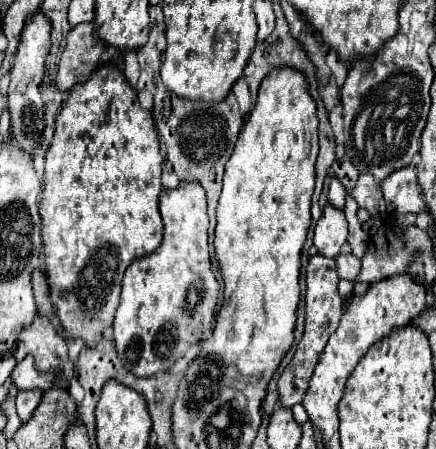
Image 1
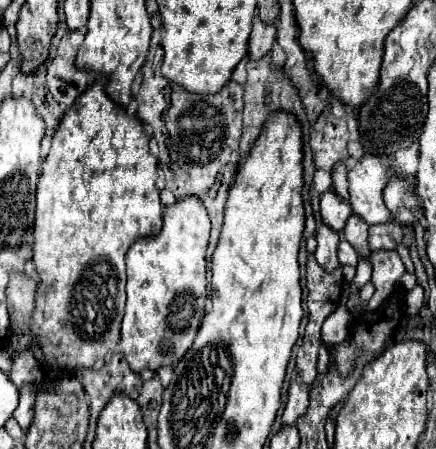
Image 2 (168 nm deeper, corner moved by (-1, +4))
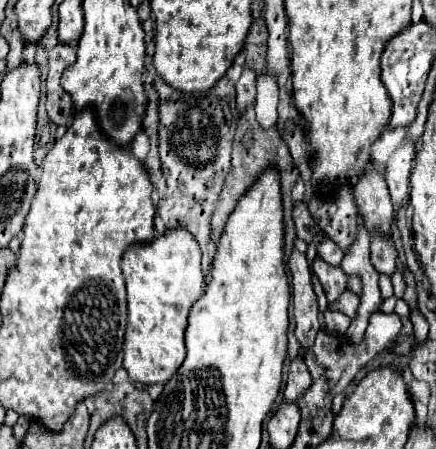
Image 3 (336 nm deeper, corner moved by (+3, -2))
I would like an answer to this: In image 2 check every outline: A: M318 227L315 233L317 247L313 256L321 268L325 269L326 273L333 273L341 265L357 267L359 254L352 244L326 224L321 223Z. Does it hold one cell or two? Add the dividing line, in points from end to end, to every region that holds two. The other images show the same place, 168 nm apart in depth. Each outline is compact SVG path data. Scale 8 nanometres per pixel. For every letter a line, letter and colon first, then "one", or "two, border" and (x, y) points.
A: two, border (341, 236), (336, 249), (340, 265)

